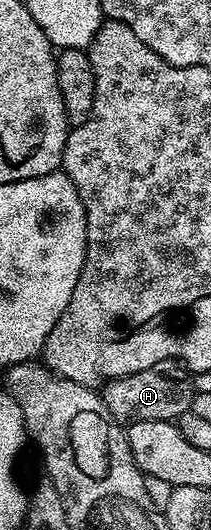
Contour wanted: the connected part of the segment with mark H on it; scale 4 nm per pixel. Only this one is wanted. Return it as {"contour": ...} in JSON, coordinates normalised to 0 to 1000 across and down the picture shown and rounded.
{"contour":[[[782,677],[664,704],[521,717],[474,743],[521,785],[559,798],[611,802],[645,794],[834,794],[896,775],[919,740],[905,702],[858,683]]]}

